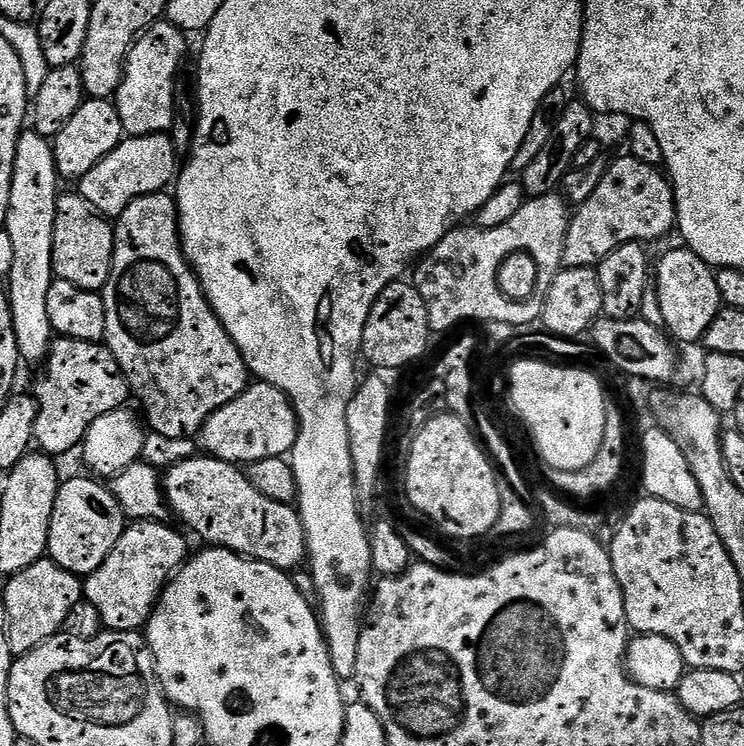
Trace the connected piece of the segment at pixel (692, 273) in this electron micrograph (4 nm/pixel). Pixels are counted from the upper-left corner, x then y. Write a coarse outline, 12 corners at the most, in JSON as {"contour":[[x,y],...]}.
{"contour":[[686,246],[654,268],[673,341],[703,341],[722,307],[716,272]]}

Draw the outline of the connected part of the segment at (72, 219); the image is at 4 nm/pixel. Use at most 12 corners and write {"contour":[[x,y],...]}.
{"contour":[[79,191],[54,218],[55,279],[103,293],[114,224]]}

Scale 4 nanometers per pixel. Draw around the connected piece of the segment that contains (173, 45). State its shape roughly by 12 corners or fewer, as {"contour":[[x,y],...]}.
{"contour":[[157,22],[136,38],[114,103],[128,136],[176,117],[185,33]]}

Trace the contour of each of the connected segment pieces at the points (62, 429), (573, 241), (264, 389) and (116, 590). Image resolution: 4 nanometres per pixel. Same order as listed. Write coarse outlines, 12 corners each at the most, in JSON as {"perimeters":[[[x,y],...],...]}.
{"perimeters":[[[53,339],[34,389],[39,451],[79,449],[129,403],[103,343]],[[625,154],[571,213],[563,267],[676,227],[657,165]],[[252,382],[210,414],[207,455],[247,466],[287,457],[296,407]],[[159,520],[125,527],[83,581],[105,629],[147,625],[190,555]]]}

